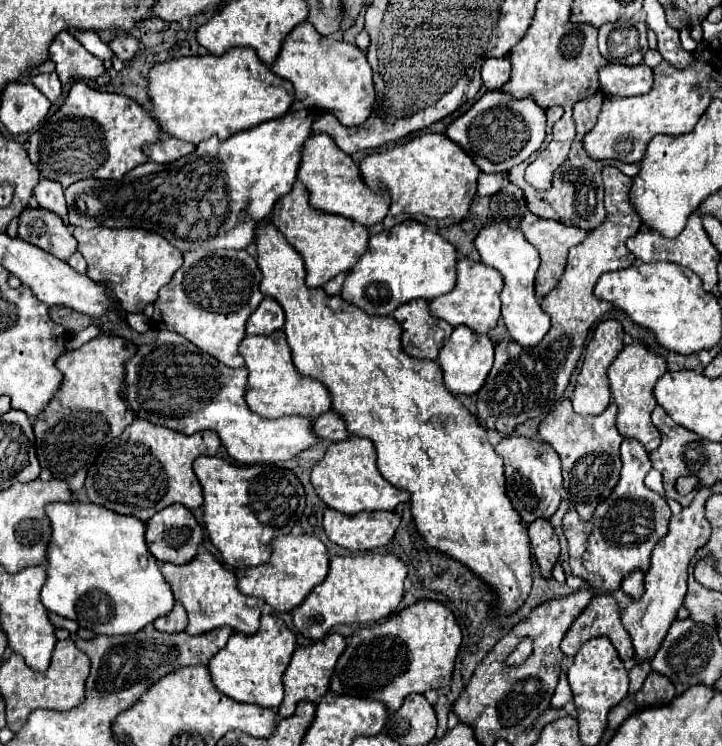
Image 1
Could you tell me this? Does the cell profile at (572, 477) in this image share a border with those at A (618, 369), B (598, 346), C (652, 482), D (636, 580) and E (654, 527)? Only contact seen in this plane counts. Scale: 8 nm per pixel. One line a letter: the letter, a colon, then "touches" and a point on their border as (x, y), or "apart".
A: touches (615, 421)
B: touches (586, 414)
C: apart
D: apart
E: touches (610, 492)

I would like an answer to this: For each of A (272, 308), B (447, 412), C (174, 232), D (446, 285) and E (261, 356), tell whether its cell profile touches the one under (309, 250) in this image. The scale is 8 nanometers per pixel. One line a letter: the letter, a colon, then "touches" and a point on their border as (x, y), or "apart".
A: apart
B: touches (296, 251)
C: touches (278, 199)
D: touches (361, 255)
E: apart

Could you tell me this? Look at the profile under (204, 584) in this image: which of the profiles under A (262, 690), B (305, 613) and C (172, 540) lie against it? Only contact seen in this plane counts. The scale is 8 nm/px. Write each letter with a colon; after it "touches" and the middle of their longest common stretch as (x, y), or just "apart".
A: touches (254, 632)
B: apart
C: touches (181, 563)

